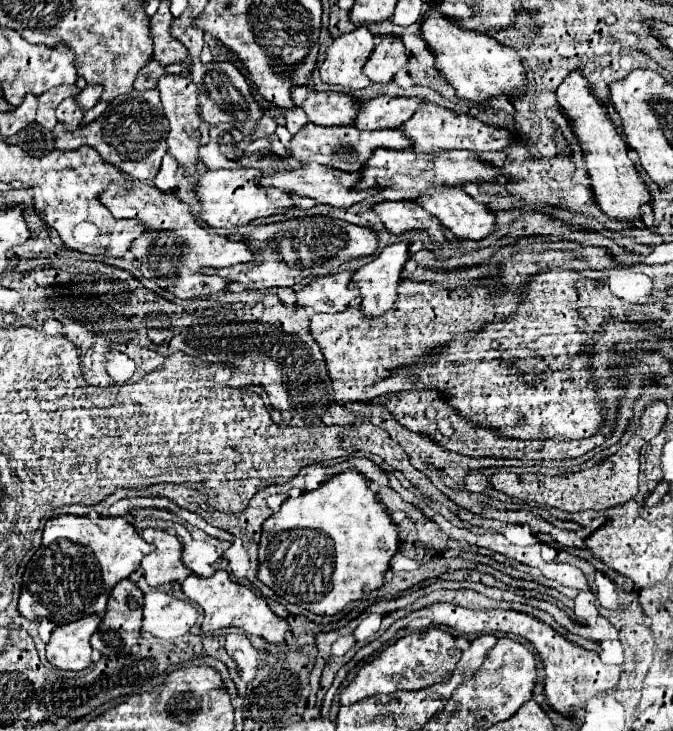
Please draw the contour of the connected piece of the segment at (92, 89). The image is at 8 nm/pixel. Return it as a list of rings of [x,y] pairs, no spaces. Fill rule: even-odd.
[[[86,85],[78,95],[76,95],[76,105],[82,109],[82,111],[88,111],[90,107],[94,107],[96,103],[98,103],[98,99],[100,99],[100,91],[102,91],[102,87],[98,87],[98,85]]]

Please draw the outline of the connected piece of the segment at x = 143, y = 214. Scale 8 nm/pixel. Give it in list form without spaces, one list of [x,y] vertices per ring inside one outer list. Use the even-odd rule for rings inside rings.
[[[132,181],[132,189],[128,193],[120,193],[120,189],[112,185],[112,189],[108,189],[108,193],[104,193],[104,197],[100,199],[114,217],[132,217],[144,221],[150,227],[148,233],[144,233],[144,237],[136,239],[132,245],[132,253],[138,259],[140,271],[146,279],[174,277],[180,269],[198,275],[206,267],[223,268],[242,261],[254,261],[254,253],[246,244],[230,241],[216,233],[208,233],[192,217],[192,211],[186,203],[178,201],[172,193],[160,193],[150,183]]]

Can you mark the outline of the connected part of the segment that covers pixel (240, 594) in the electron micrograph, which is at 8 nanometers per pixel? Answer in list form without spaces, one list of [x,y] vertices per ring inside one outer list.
[[[216,571],[208,579],[190,575],[182,583],[182,591],[188,599],[196,601],[204,609],[204,621],[200,627],[202,633],[226,629],[226,627],[240,627],[242,631],[256,635],[256,637],[262,637],[270,643],[282,643],[284,641],[284,635],[288,631],[288,623],[284,619],[280,619],[278,615],[274,615],[262,597],[256,597],[248,587],[230,581],[230,577],[224,571]]]

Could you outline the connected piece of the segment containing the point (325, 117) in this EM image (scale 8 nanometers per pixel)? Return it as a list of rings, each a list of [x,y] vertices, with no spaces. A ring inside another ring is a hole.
[[[296,87],[292,99],[314,125],[352,125],[360,111],[360,103],[346,93],[318,93],[310,87]]]

